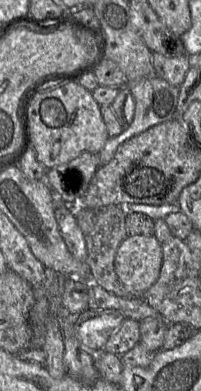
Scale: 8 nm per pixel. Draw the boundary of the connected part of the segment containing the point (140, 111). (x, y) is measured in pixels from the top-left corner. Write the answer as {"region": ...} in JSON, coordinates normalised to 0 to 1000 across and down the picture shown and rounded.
{"region":[[[791,194],[701,202],[687,210],[632,210],[672,256],[672,286],[657,312],[587,348],[547,350],[493,389],[498,425],[532,419],[572,396],[587,376],[627,358],[731,330],[881,299],[891,223],[841,215]]]}

